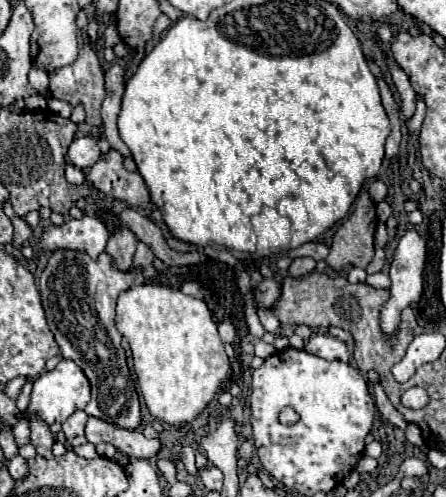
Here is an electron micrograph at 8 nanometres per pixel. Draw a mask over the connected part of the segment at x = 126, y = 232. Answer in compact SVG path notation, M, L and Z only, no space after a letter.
M119 226L115 232L111 232L105 250L115 258L115 264L121 270L129 270L133 266L133 254L135 254L137 242L139 240L127 226Z

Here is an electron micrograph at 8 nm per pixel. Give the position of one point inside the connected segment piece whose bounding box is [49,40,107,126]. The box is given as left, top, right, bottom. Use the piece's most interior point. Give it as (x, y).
(82, 81)

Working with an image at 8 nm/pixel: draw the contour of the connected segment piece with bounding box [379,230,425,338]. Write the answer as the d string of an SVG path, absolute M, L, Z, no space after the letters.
M409 230L397 244L397 250L393 254L393 262L390 264L389 277L391 279L390 298L383 304L381 308L381 330L387 338L393 338L399 330L399 322L401 322L401 312L411 304L417 302L423 294L423 268L425 268L425 242L423 238L415 232Z

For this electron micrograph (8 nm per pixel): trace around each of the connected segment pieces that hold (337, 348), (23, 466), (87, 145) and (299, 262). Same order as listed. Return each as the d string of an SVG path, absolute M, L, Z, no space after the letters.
M313 334L305 346L309 354L321 356L325 360L341 360L349 362L349 350L347 344L331 334Z
M15 456L11 462L9 462L9 474L15 478L15 480L19 480L19 478L25 478L27 476L27 460L23 458L23 456Z
M77 136L69 146L69 160L73 166L87 170L101 158L97 140L93 136Z
M295 258L289 266L291 276L305 276L315 270L315 260L313 258Z

